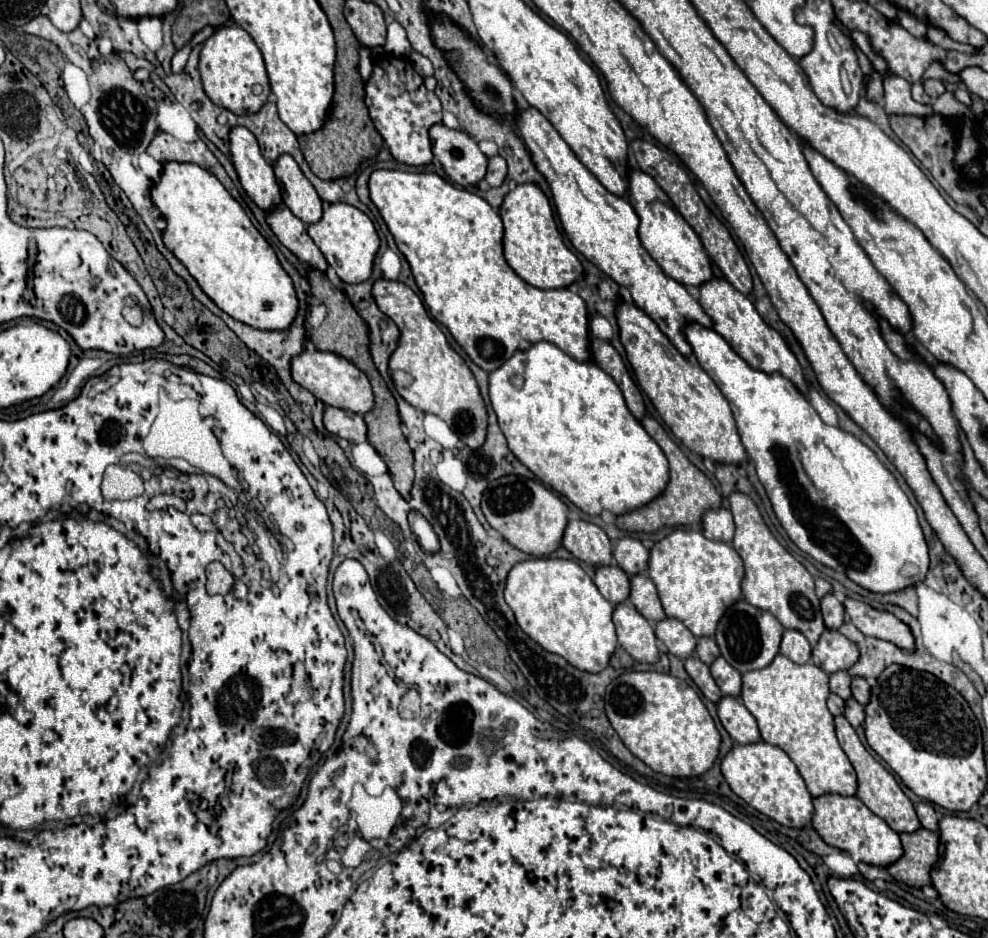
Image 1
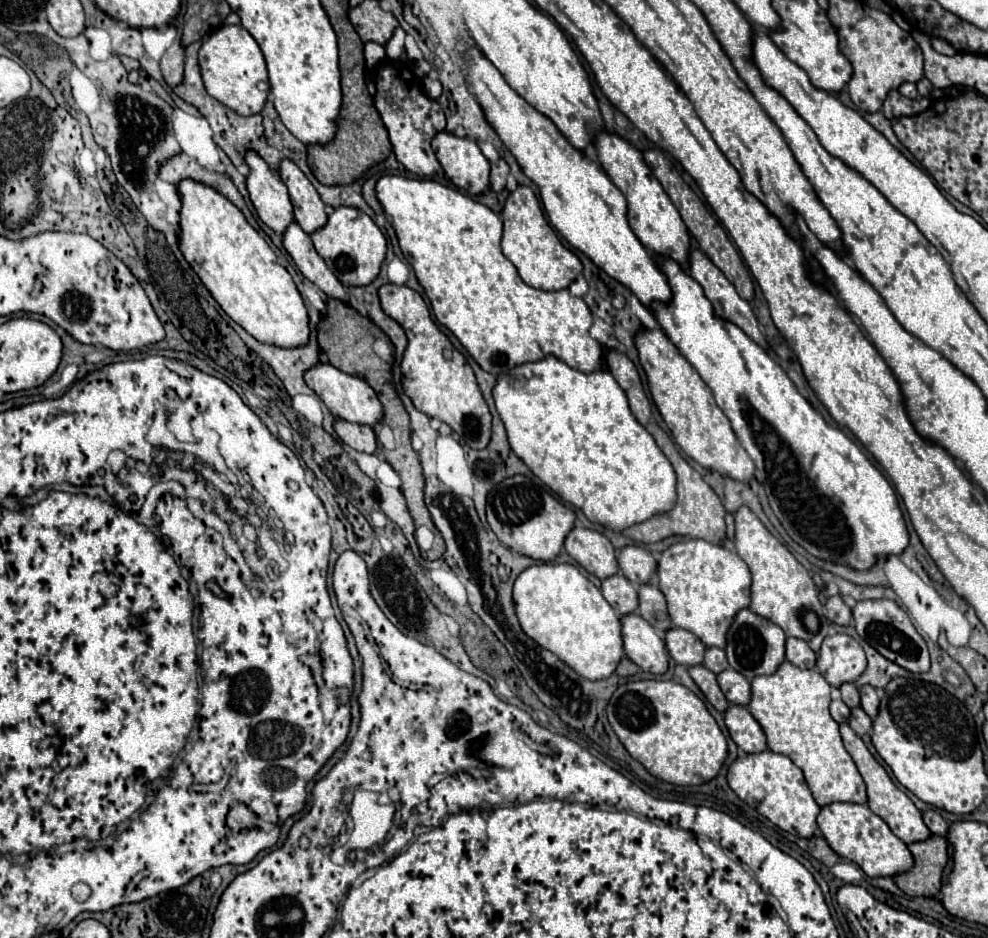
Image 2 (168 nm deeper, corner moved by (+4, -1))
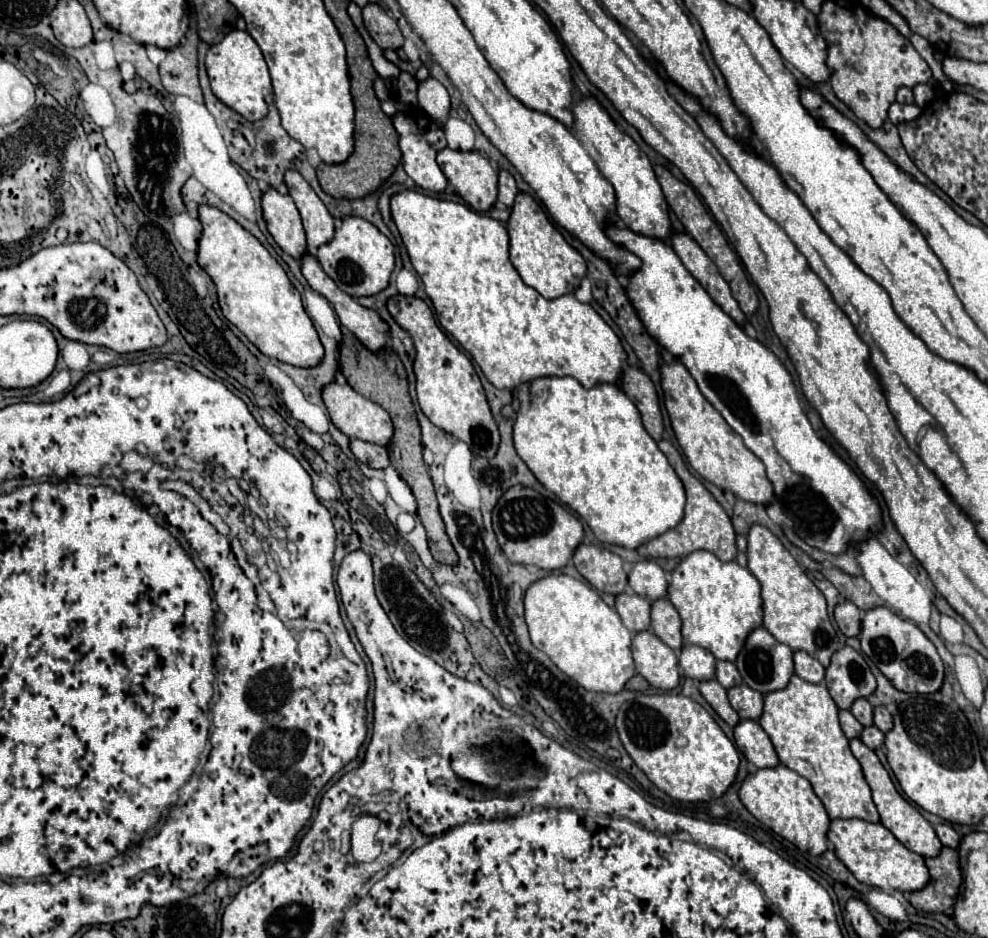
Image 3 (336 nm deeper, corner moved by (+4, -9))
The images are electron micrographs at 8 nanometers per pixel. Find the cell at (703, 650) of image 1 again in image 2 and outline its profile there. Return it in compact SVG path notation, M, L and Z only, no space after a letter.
M707 648L705 652L705 660L703 660L703 666L709 668L711 672L715 674L721 674L723 670L727 670L727 656L725 656L725 650L721 648Z

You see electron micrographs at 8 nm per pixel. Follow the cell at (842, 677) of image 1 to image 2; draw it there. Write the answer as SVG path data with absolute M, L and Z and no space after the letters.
M853 682L843 684L839 690L841 690L841 698L843 698L843 702L845 702L849 708L857 708L857 706L859 706L861 698L859 698L859 690L857 690L857 686L855 686Z

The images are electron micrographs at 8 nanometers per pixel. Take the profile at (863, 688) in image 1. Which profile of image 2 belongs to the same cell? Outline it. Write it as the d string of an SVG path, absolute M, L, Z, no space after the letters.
M863 686L859 692L861 692L861 708L863 708L871 718L875 718L877 712L879 712L879 696L877 696L875 688Z

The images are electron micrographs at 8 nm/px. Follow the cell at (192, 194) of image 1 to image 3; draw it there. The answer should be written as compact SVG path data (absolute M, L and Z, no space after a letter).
M199 206L201 238L197 248L199 266L217 286L223 316L235 324L265 356L309 368L321 362L323 346L311 318L305 314L297 288L267 248L239 222L215 206Z

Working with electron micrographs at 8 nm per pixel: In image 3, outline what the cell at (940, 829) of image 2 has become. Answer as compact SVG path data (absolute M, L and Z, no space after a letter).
M939 824L939 826L935 828L935 834L937 834L937 838L941 840L941 844L943 844L943 846L949 846L949 848L957 848L957 844L959 844L959 840L961 840L961 836L959 836L949 824Z

